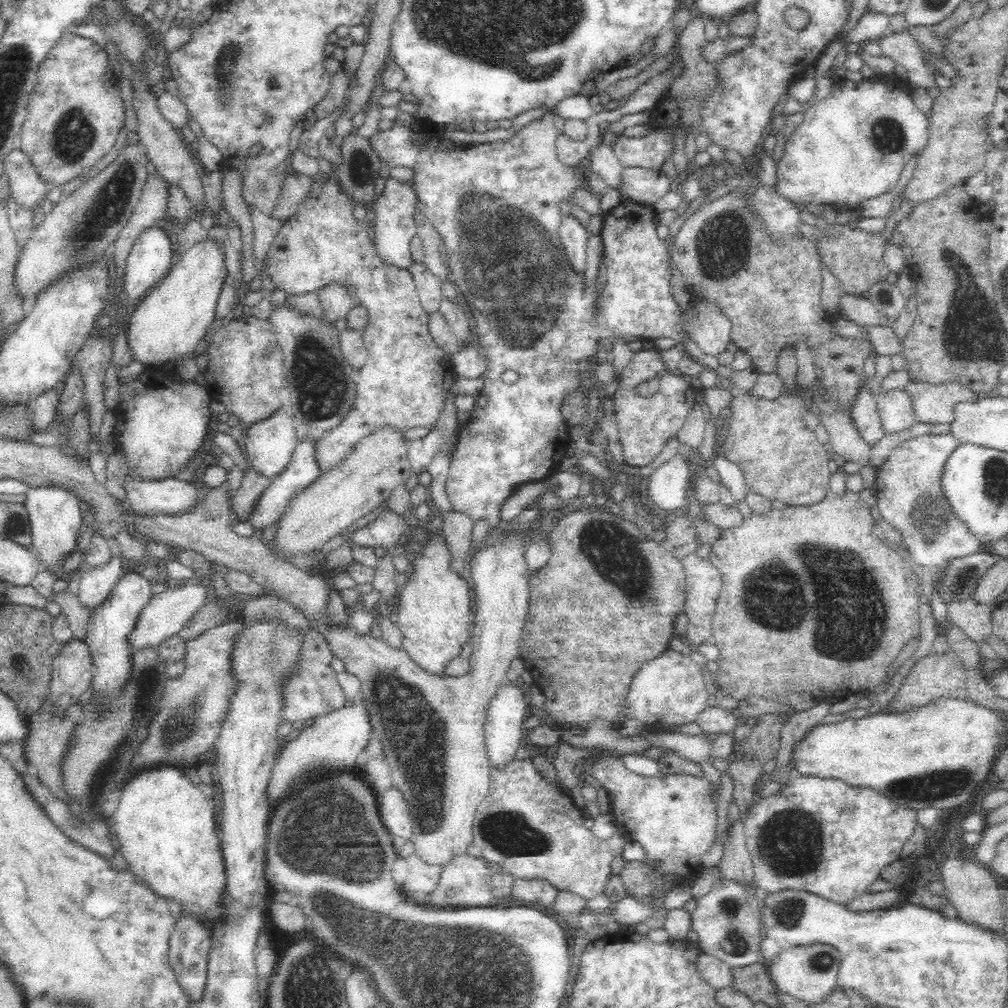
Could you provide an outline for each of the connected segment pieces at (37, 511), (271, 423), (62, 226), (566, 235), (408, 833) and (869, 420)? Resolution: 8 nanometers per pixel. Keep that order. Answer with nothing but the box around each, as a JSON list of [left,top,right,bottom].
[[23,488,83,579],[241,407,297,479],[16,144,149,297],[559,214,590,271],[379,782,413,840],[852,385,886,446]]

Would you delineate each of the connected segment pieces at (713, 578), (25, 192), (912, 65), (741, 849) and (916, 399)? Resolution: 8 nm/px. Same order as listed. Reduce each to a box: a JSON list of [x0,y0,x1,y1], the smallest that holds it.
[[682,551,722,647],[3,149,50,210],[878,31,937,89],[717,820,759,893],[904,380,983,425]]

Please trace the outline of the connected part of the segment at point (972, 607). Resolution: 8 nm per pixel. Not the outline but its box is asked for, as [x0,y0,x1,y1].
[947,598,995,645]

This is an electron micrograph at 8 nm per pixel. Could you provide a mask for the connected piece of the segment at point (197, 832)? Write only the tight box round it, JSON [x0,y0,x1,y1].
[109,766,227,929]

